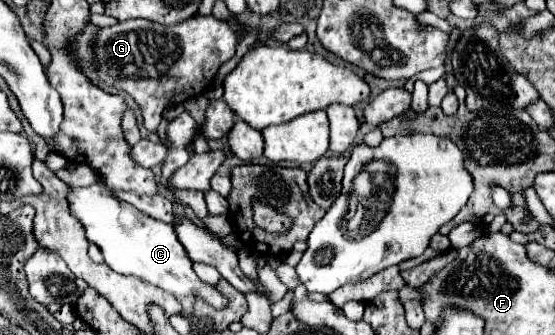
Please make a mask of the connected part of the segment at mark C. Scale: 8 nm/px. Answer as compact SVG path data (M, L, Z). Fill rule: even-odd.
M93 182L87 188L71 188L67 194L69 212L83 224L87 240L99 246L105 264L119 274L137 276L143 282L163 288L173 296L199 296L217 310L227 304L227 300L215 290L215 286L205 284L193 272L193 262L185 256L185 248L175 236L173 226L155 220L131 204L115 198L105 184Z

